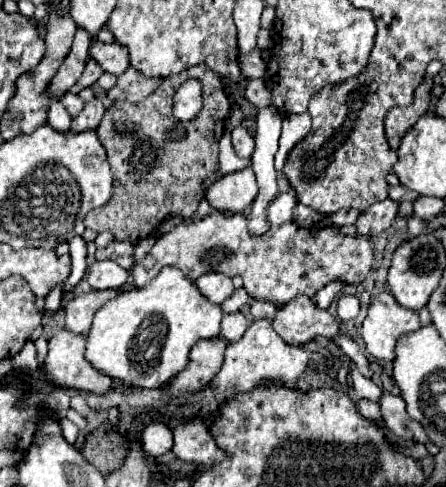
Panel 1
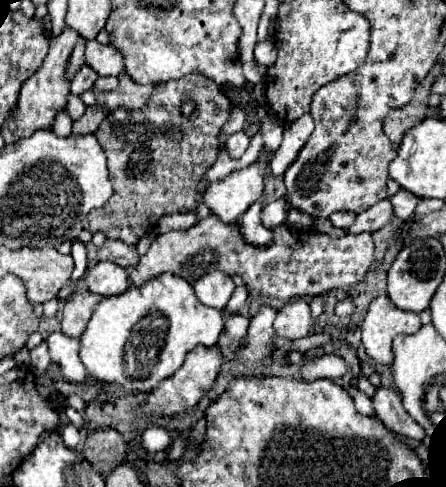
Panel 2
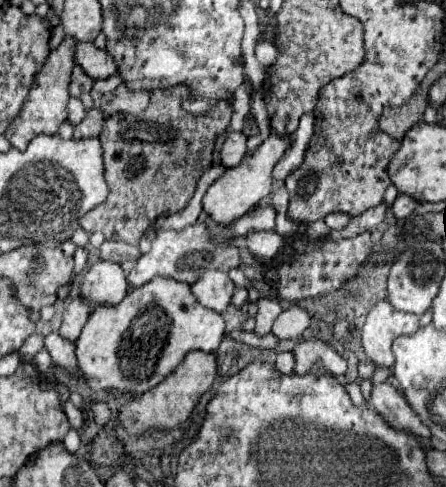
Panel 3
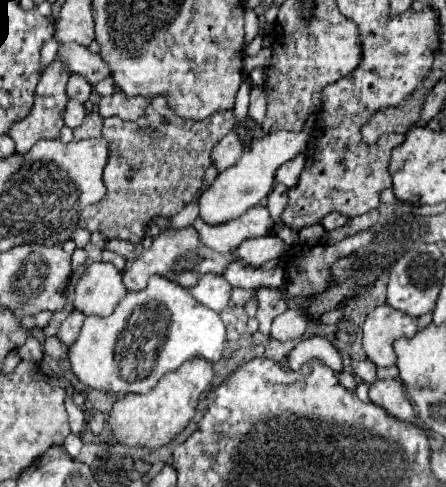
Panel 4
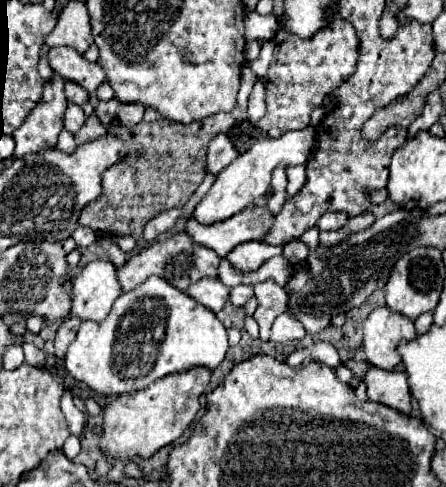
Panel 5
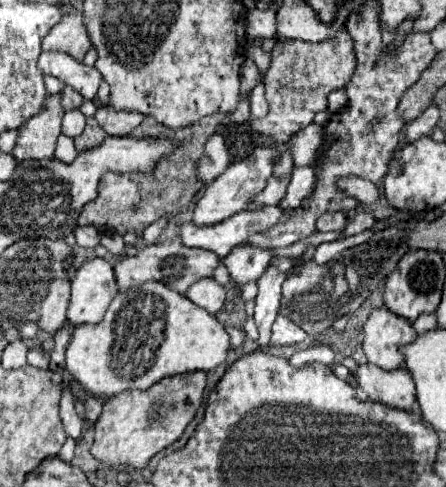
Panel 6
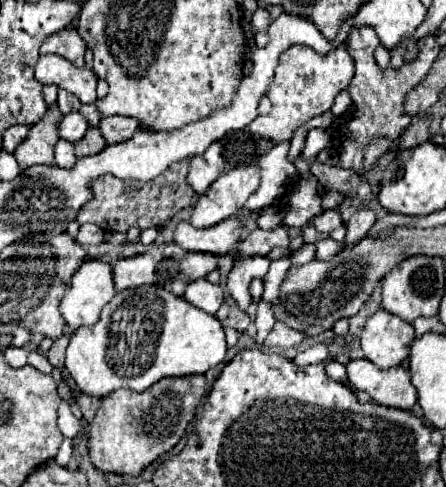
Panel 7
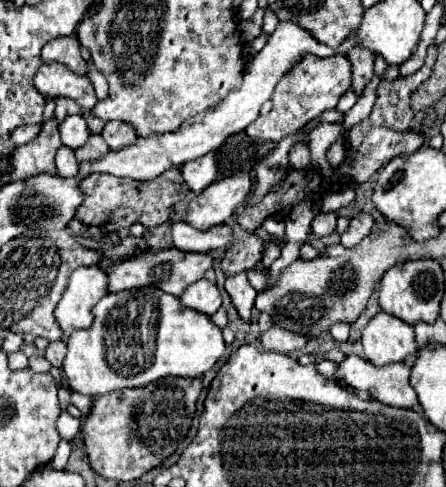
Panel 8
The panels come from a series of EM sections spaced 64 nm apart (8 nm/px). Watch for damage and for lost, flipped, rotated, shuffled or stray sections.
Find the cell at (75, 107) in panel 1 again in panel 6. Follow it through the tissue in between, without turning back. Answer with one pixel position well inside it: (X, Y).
(74, 123)

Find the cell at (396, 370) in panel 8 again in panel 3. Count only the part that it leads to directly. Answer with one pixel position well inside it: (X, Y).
(389, 402)

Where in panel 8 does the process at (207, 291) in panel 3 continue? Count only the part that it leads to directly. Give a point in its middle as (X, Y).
(204, 297)

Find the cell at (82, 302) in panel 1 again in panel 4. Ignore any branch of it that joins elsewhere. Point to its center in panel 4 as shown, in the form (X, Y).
(70, 329)

